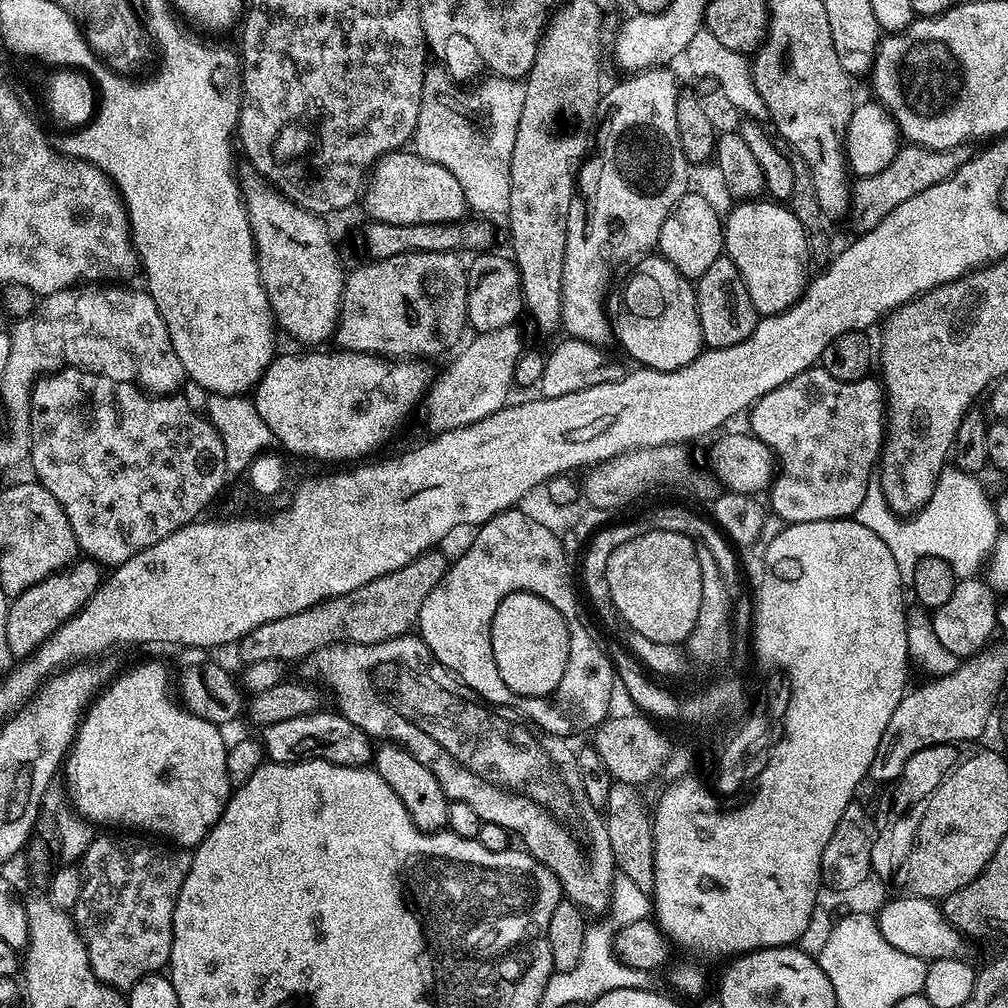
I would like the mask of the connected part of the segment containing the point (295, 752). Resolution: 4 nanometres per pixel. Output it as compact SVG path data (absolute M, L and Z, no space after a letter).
M317 710L308 716L286 718L286 722L274 722L263 729L262 743L267 759L274 764L294 764L297 760L325 760L343 768L363 768L371 765L374 760L374 740L365 734L354 722L340 715L335 710Z

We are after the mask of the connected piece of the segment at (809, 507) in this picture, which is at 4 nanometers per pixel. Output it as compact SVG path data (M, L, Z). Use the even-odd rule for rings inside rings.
M813 366L807 368L802 374L790 378L790 382L786 382L774 390L770 390L770 394L766 394L761 400L757 400L750 409L751 416L751 435L758 437L767 448L772 449L775 459L778 461L778 471L775 473L770 485L770 493L772 492L771 511L779 516L785 525L801 524L802 522L822 522L823 520L843 520L855 517L858 506L862 506L862 498L870 495L868 479L871 476L873 479L874 465L880 459L884 433L886 431L886 397L879 379L839 380L838 378L834 378L822 366Z

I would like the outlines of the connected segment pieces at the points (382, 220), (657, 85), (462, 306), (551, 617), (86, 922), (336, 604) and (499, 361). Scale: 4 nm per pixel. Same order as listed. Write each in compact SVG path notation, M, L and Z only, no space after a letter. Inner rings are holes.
M412 150L386 152L372 165L362 192L362 204L363 200L365 210L378 224L437 224L462 220L466 216L458 178L454 178L446 166L438 166L438 162L430 162Z
M667 67L649 68L643 72L629 75L628 80L624 80L621 84L616 84L612 89L605 91L600 97L599 111L612 112L608 117L599 121L598 127L594 132L594 147L591 149L590 155L581 163L578 173L578 196L584 199L584 208L588 211L588 225L584 228L584 240L576 240L569 238L566 242L566 254L564 255L564 265L562 266L562 300L560 302L560 322L565 332L571 339L585 340L591 344L599 346L608 346L614 340L614 324L610 319L610 312L604 309L604 299L608 296L608 283L612 280L612 256L636 256L635 258L643 258L653 251L659 245L660 231L662 230L662 222L666 222L666 218L670 214L670 210L674 205L684 197L684 193L689 191L688 171L690 165L688 160L682 154L682 146L678 142L678 126L676 125L676 93L678 85L674 77L668 73Z
M402 252L347 273L334 340L341 349L385 358L428 358L444 352L468 324L468 273L456 252Z
M515 592L502 598L494 614L490 642L494 642L494 662L498 662L498 674L502 674L502 682L506 682L514 694L548 696L558 682L562 682L562 674L566 674L570 634L566 630L564 615L538 598L538 594Z
M124 834L128 836L100 836L97 835L93 839L91 846L84 851L82 857L82 868L87 875L84 878L84 889L80 895L80 900L74 909L74 919L77 928L80 929L80 935L84 938L84 945L88 947L88 957L90 958L90 966L94 970L94 974L104 984L111 985L112 988L127 990L132 985L138 983L144 976L150 976L159 973L165 967L170 958L170 950L172 949L172 923L174 922L174 906L178 894L182 890L182 882L186 882L186 874L190 874L190 866L192 865L192 852L184 846L173 846L168 842L157 842L152 838L145 838L140 834Z
M429 550L422 553L414 562L402 566L402 570L394 570L377 580L371 580L366 586L354 590L350 594L335 596L332 600L323 600L321 604L310 606L298 614L290 614L286 618L278 618L274 622L266 622L241 641L242 659L245 665L260 662L262 659L276 659L281 662L300 660L303 656L311 657L320 649L331 644L377 644L390 638L407 636L417 627L422 610L422 602L434 586L443 578L446 571L446 559L440 550Z
M507 324L505 328L473 335L473 340L449 362L448 369L437 380L435 377L431 381L426 393L426 405L428 404L428 424L433 428L433 433L439 434L468 426L502 410L509 403L508 395L514 392L518 358L526 350L524 336L518 329L516 324Z

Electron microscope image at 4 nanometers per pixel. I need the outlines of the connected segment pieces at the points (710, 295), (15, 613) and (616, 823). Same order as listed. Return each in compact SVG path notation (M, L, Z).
M721 254L714 266L710 266L710 270L706 270L706 274L700 276L695 290L698 318L702 326L704 343L708 348L734 346L750 338L750 334L756 328L758 313L754 302L750 302L750 294L742 282L740 271L727 255Z
M80 558L62 572L55 572L42 582L30 586L26 591L13 597L9 603L6 618L6 638L10 645L13 659L28 659L72 616L75 616L88 599L96 593L102 583L102 568L94 560Z
M614 782L607 788L608 797L606 798L606 806L602 810L604 825L610 834L610 850L614 854L614 862L622 873L640 886L641 890L651 893L652 882L654 880L654 830L652 829L653 813L644 805L644 800L640 797L641 789L634 784L622 784Z

